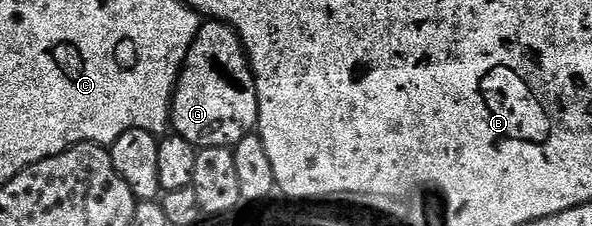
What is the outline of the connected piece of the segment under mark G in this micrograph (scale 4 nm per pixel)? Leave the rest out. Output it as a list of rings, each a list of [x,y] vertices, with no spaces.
[[[206,20],[199,27],[193,46],[187,51],[185,65],[173,88],[173,106],[169,108],[171,129],[176,136],[187,139],[197,150],[223,147],[232,149],[257,128],[259,99],[239,35],[222,21]]]

